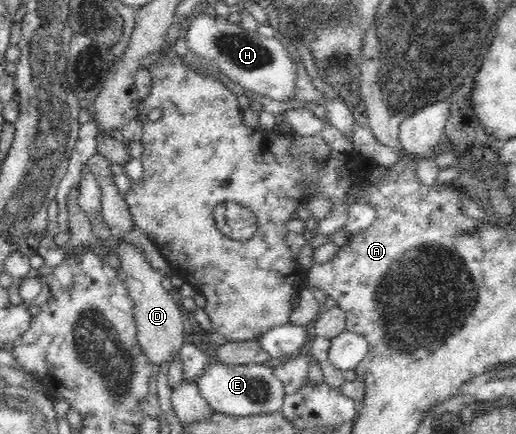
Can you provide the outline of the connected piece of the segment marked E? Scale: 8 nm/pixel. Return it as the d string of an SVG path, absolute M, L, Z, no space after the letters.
M213 360L197 379L200 395L214 412L246 417L281 411L285 395L284 382L276 377L271 367L264 364L224 365Z

